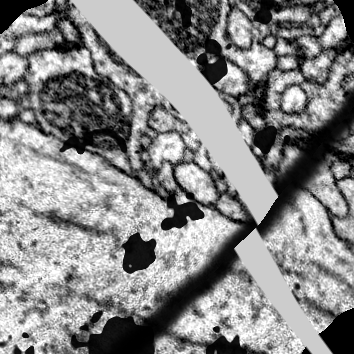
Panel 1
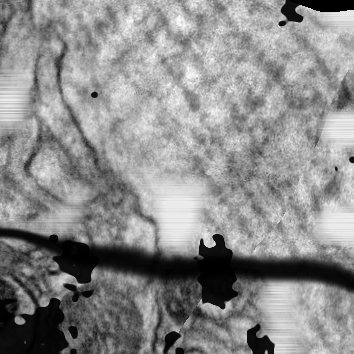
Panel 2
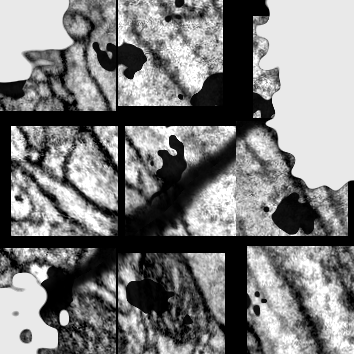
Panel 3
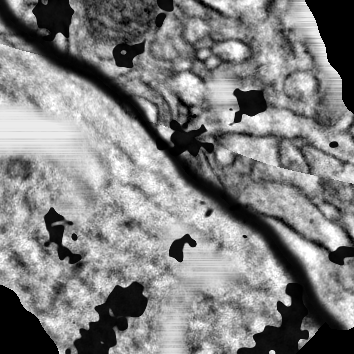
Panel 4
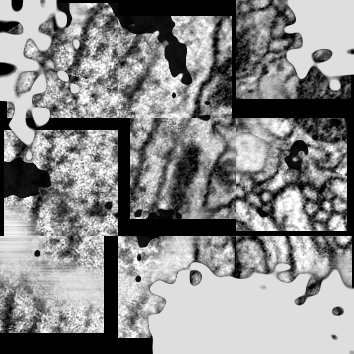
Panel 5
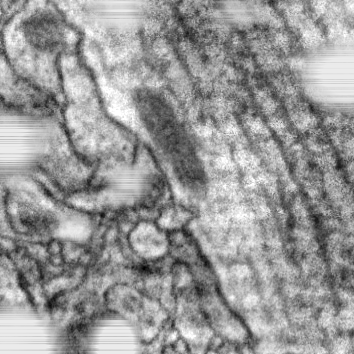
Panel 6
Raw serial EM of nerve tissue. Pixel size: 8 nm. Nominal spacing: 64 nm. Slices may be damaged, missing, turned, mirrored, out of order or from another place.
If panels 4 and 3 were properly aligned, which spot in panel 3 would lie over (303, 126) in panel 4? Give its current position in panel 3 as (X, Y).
(29, 168)

